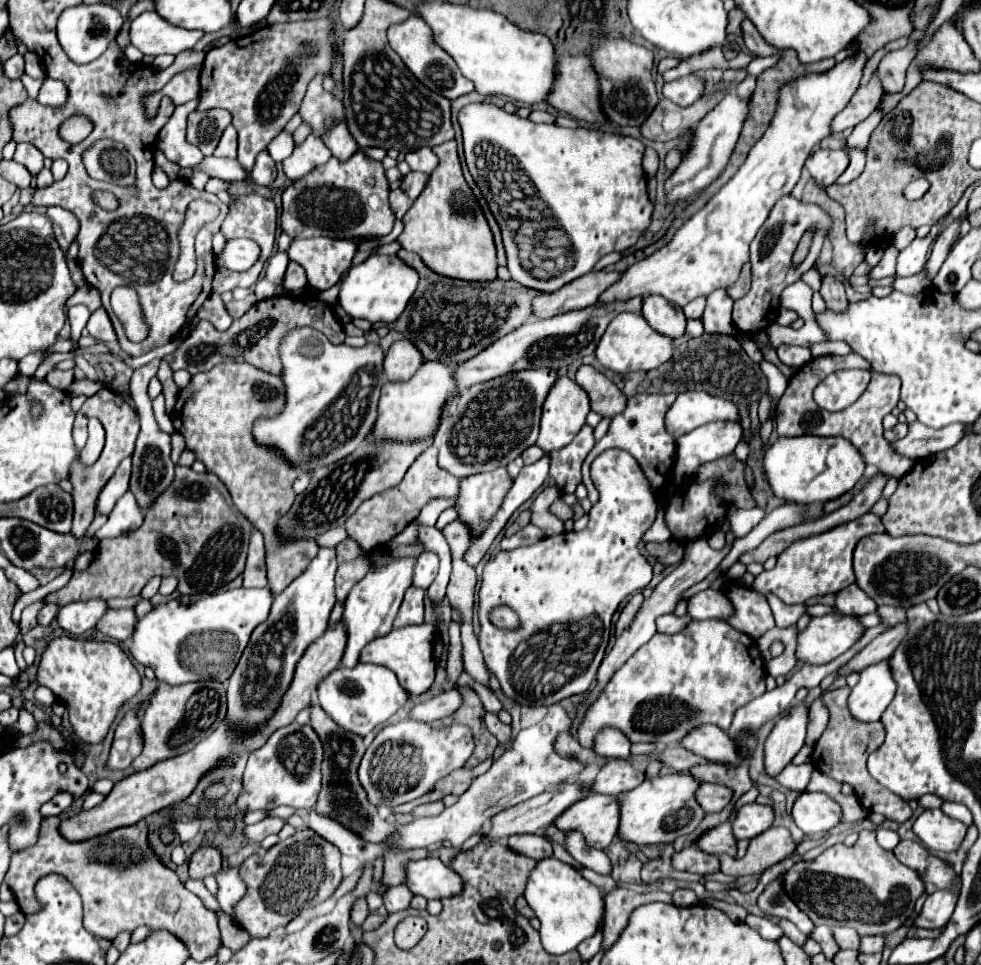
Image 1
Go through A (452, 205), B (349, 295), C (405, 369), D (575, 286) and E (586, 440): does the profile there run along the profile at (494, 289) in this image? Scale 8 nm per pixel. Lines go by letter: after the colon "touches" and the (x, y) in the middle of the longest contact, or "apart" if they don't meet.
A: touches (443, 274)
B: touches (414, 291)
C: touches (416, 347)
D: touches (533, 302)
E: apart

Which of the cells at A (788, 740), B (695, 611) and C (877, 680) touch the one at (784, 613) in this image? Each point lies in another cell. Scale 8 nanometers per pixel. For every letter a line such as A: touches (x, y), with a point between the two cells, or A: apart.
A: apart
B: apart
C: apart

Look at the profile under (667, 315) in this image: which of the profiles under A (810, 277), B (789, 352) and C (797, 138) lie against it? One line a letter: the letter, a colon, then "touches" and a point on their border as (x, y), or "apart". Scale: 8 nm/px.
A: apart
B: apart
C: touches (664, 298)

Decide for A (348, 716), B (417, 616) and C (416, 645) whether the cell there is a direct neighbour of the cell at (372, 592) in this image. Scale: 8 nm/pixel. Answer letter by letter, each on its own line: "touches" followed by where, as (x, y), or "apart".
A: touches (350, 667)
B: touches (400, 605)
C: touches (370, 641)

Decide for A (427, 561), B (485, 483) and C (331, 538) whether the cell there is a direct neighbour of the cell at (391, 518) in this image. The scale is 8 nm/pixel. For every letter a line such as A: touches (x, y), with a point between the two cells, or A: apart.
A: apart
B: touches (458, 487)
C: touches (346, 531)

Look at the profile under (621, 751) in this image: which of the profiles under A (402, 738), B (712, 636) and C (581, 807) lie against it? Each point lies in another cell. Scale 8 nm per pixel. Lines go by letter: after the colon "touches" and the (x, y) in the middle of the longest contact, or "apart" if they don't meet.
A: apart
B: touches (614, 728)
C: apart

